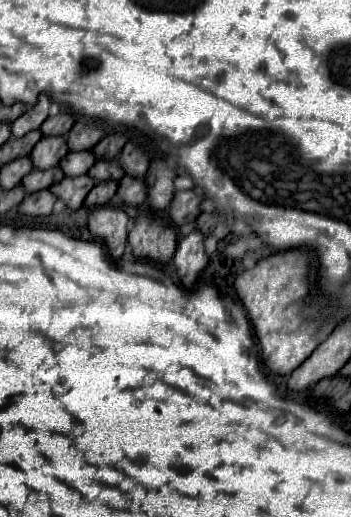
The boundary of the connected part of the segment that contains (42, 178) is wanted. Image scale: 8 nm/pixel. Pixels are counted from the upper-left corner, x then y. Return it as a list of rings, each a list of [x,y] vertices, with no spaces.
[[[55,166],[55,168],[49,168],[49,170],[33,170],[21,180],[21,184],[25,186],[27,194],[31,194],[31,192],[37,192],[37,190],[49,188],[53,182],[61,180],[63,176],[65,174],[63,174],[61,166]]]

